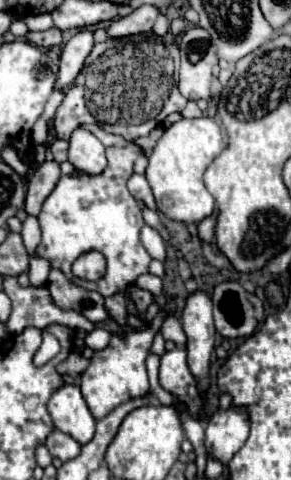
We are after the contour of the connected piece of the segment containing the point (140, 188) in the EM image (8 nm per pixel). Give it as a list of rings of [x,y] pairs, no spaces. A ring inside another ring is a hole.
[[[131,175],[131,179],[129,179],[127,185],[129,185],[129,191],[131,191],[131,195],[135,199],[141,199],[151,211],[157,211],[151,187],[149,187],[149,183],[147,183],[147,179],[143,175]]]

